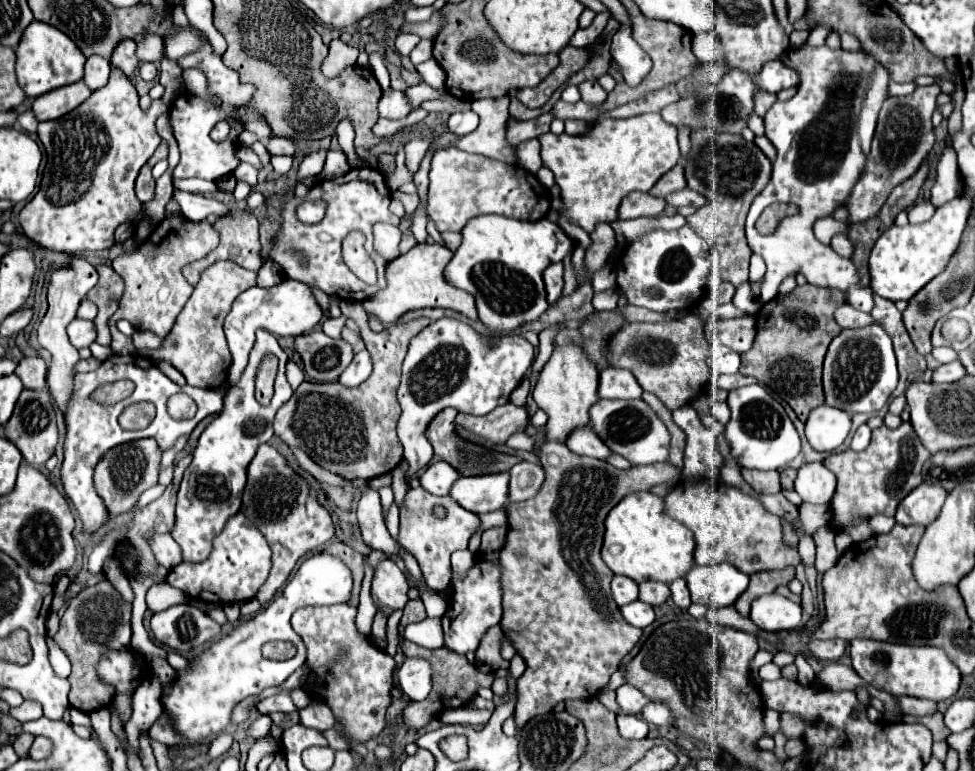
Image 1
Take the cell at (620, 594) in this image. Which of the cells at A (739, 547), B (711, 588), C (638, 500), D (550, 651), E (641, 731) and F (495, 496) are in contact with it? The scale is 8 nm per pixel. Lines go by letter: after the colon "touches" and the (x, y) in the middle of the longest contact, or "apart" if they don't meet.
A: apart
B: apart
C: touches (628, 577)
D: touches (611, 593)
E: apart
F: apart

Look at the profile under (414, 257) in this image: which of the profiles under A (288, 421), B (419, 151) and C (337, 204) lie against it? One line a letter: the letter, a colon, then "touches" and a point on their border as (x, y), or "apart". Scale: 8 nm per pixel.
A: touches (364, 308)
B: apart
C: touches (382, 288)

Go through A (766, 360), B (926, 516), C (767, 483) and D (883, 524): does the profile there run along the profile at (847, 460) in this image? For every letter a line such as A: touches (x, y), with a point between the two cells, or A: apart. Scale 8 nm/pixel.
A: apart
B: touches (903, 498)
C: apart
D: touches (881, 514)

